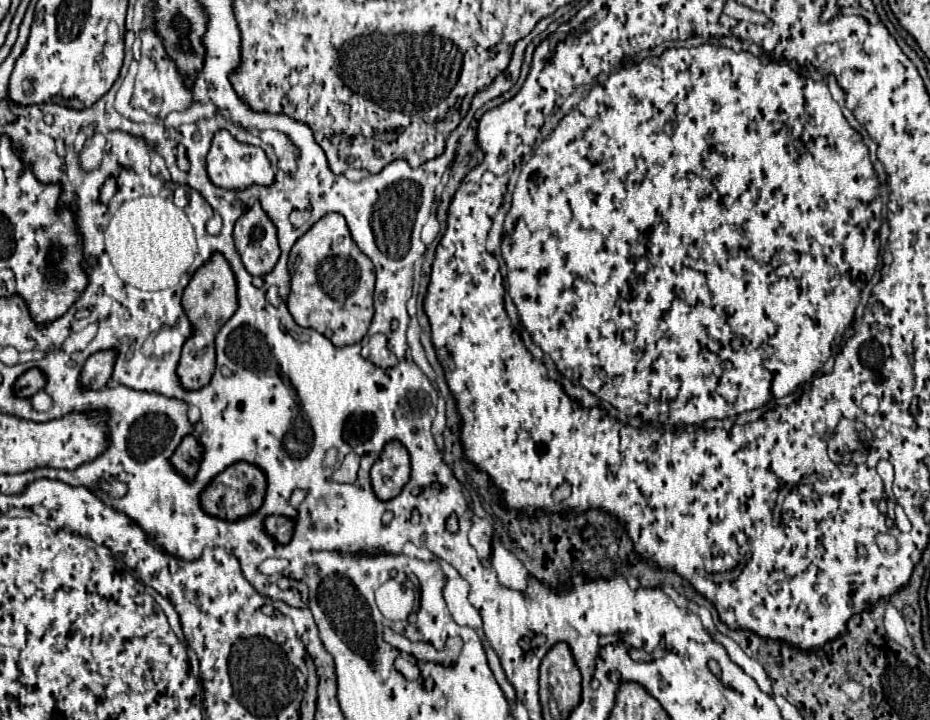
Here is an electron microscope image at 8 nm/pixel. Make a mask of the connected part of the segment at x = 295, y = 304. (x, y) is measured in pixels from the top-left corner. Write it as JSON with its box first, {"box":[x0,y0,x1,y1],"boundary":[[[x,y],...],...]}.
{"box":[288,213,374,347],"boundary":[[[326,213],[294,243],[290,261],[296,259],[298,265],[290,267],[290,295],[288,295],[288,311],[294,317],[294,321],[300,327],[316,329],[318,333],[328,337],[334,343],[334,347],[346,347],[362,341],[374,317],[374,307],[372,307],[374,273],[370,259],[352,241],[346,219],[340,213]]]}

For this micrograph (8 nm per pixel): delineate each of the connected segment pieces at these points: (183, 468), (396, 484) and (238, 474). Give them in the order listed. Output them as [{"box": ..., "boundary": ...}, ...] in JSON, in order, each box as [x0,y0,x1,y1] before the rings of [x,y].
[{"box":[170,435,202,479],"boundary":[[[186,435],[186,437],[182,439],[182,443],[178,445],[178,449],[174,451],[174,455],[170,457],[172,467],[174,467],[180,475],[190,477],[190,479],[196,475],[200,461],[202,461],[202,447],[200,447],[198,439],[192,437],[192,435]]]},{"box":[370,441,410,501],"boundary":[[[390,441],[384,447],[380,459],[374,463],[370,479],[372,489],[380,501],[394,499],[410,479],[408,451],[398,441]]]},{"box":[200,461,266,521],"boundary":[[[240,461],[224,469],[206,485],[206,489],[200,493],[200,503],[208,515],[224,521],[236,521],[258,511],[264,501],[264,493],[266,493],[266,475],[256,465]]]}]

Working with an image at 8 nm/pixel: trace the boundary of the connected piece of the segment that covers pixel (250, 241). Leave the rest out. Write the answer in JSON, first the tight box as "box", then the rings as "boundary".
{"box":[234,203,280,275],"boundary":[[[254,203],[236,221],[234,243],[246,271],[252,275],[264,275],[272,271],[280,257],[276,227],[260,203]]]}

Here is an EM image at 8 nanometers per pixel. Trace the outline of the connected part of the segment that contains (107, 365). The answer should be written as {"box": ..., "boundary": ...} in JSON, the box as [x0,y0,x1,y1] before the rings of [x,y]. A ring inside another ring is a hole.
{"box":[80,351,116,389],"boundary":[[[98,351],[88,357],[80,373],[80,385],[84,389],[104,389],[112,377],[116,351]]]}

